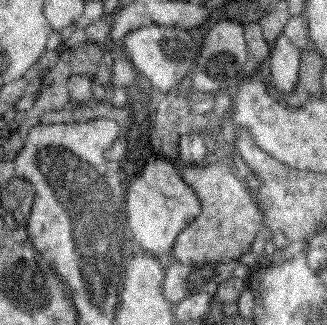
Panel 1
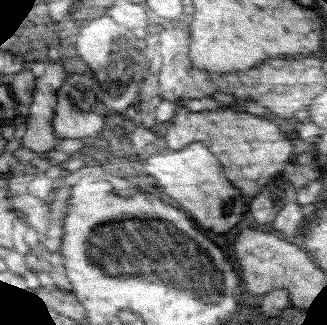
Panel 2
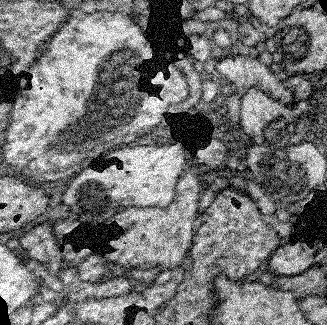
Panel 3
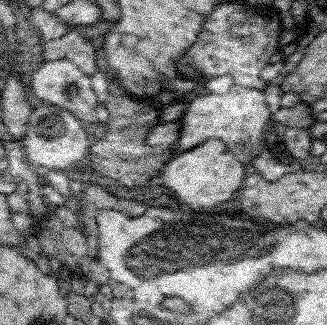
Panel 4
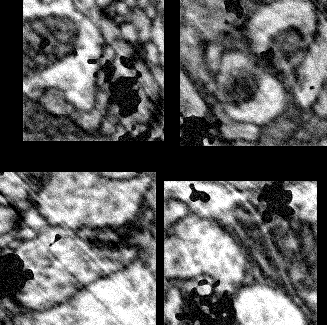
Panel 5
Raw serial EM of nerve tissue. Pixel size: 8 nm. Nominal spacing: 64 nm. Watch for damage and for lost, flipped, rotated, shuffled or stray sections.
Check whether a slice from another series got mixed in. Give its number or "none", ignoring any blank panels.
none

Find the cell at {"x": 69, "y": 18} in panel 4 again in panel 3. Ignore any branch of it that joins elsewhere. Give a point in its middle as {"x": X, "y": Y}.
{"x": 296, "y": 258}

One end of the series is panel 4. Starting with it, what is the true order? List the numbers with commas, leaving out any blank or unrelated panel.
4, 5, 1, 2, 3

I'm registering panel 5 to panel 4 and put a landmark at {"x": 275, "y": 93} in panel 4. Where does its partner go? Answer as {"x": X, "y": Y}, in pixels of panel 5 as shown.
{"x": 27, "y": 212}

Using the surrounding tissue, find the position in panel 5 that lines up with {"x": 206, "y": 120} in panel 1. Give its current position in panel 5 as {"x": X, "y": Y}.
{"x": 188, "y": 41}

